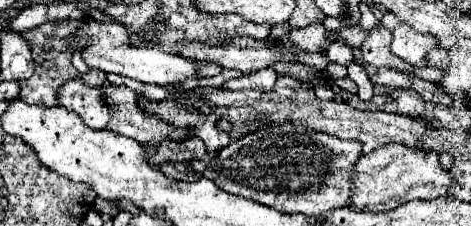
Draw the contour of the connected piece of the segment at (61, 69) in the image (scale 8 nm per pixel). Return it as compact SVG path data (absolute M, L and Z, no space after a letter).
M70 18L52 20L52 22L46 22L46 24L40 24L34 30L24 34L24 38L30 42L32 58L34 58L34 64L36 64L36 70L34 70L32 78L20 82L20 98L24 102L44 104L44 106L58 106L58 90L70 78L82 78L88 86L104 85L104 82L106 82L106 74L104 72L90 70L87 72L87 76L78 76L76 68L70 64L72 52L81 48L84 44L89 44L89 41L86 41L86 39L76 36L76 30L84 22L88 22L88 18L82 18L82 20L70 20Z

